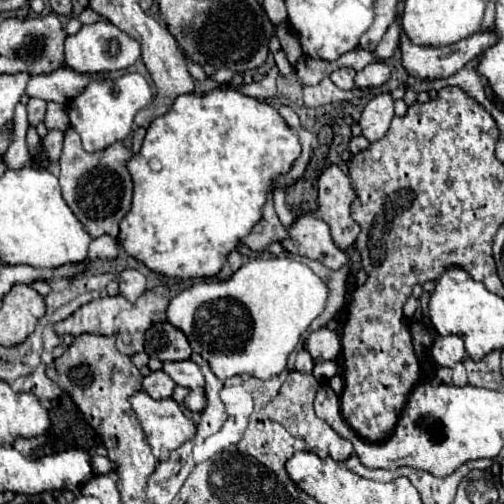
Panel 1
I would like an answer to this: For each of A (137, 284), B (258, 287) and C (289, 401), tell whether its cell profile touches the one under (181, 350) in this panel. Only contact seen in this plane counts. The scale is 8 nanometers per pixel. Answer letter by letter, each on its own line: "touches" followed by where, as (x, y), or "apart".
A: apart
B: touches (182, 332)
C: apart

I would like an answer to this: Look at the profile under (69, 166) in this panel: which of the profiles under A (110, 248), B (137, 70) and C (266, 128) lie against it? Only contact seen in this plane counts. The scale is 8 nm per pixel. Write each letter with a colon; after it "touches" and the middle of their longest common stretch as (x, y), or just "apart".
A: touches (106, 235)
B: touches (93, 151)
C: touches (132, 195)

